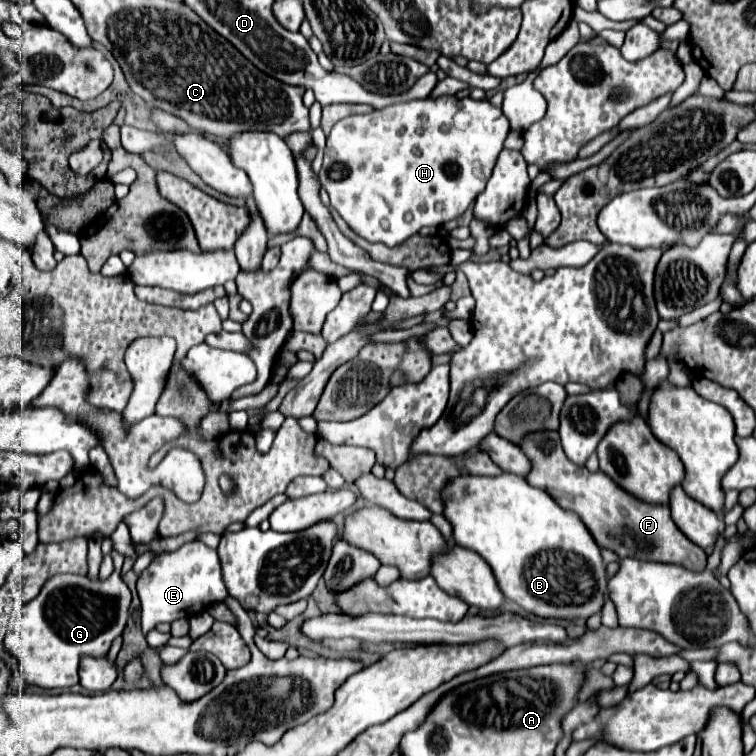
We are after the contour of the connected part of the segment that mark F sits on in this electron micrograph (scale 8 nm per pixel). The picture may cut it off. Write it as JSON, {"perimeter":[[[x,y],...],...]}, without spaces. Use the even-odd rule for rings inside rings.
{"perimeter":[[[558,431],[554,433],[532,433],[524,445],[528,457],[536,461],[536,469],[526,477],[526,481],[538,489],[544,489],[562,509],[574,511],[596,543],[600,547],[608,547],[622,557],[640,557],[642,561],[658,561],[658,563],[676,563],[690,571],[706,569],[706,553],[698,545],[694,545],[672,521],[670,507],[666,505],[644,505],[644,501],[636,501],[628,497],[624,489],[620,489],[608,475],[602,471],[590,473],[586,467],[580,467],[568,461]]]}

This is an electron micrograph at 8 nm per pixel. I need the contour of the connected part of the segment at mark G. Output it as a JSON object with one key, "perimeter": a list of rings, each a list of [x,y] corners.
{"perimeter":[[[116,569],[108,579],[90,579],[82,575],[56,575],[46,581],[38,597],[24,605],[22,613],[10,621],[4,647],[18,659],[24,679],[44,689],[62,689],[78,683],[78,667],[82,657],[104,657],[116,637],[122,635],[130,617],[130,589]]]}

